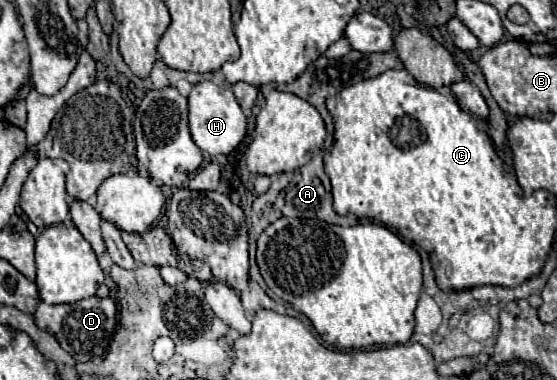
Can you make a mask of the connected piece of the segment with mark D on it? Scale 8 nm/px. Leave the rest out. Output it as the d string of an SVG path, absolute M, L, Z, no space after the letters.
M98 296L84 298L72 304L56 304L56 306L40 302L38 312L34 314L34 320L38 328L52 334L56 342L76 362L88 362L96 356L104 356L104 352L108 350L118 328L118 304L114 298L98 298Z

